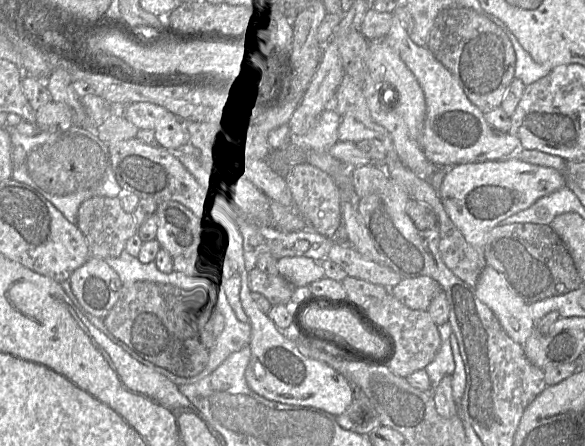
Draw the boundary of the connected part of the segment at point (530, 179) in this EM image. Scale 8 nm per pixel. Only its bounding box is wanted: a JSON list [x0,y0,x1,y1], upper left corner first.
[438,158,567,257]

